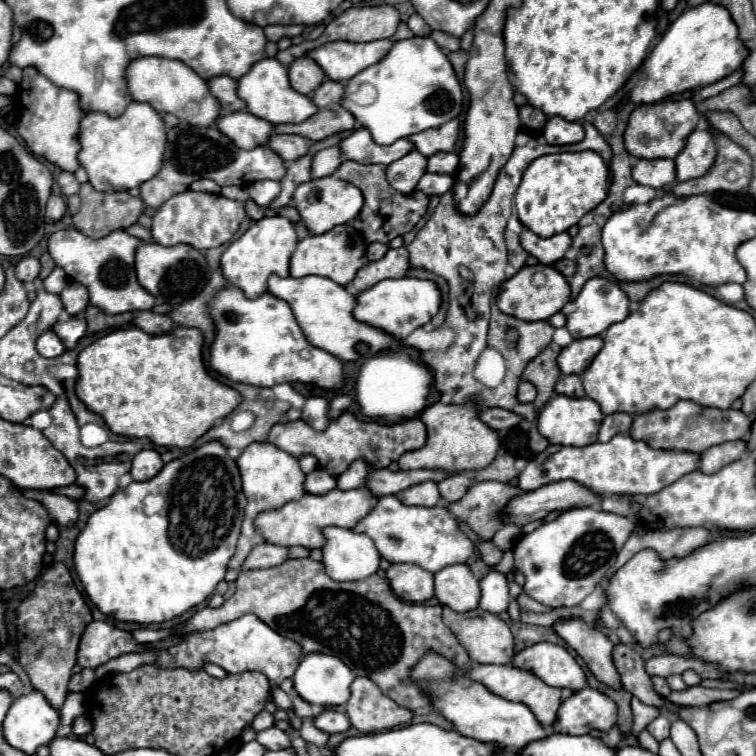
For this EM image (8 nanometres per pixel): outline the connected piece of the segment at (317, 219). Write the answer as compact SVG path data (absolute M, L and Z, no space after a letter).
M330 175L330 177L312 179L312 181L306 181L306 183L298 185L298 189L294 191L294 205L296 205L304 225L312 233L326 233L336 225L352 221L360 213L360 209L364 205L364 197L362 197L362 191L358 187L354 187L346 181L334 179Z

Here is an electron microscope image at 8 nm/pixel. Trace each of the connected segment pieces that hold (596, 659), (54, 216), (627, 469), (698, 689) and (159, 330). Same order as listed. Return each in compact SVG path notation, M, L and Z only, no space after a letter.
M570 619L556 623L554 631L584 659L584 663L600 683L612 689L622 689L620 673L612 657L616 645L600 629L588 629L580 619Z
M52 195L48 199L48 207L46 207L46 221L48 223L56 223L56 221L60 221L64 217L64 213L66 213L66 201L64 201L64 197Z
M614 435L608 443L592 443L586 447L562 447L548 449L532 459L518 475L518 487L522 491L534 491L544 485L572 479L588 487L596 495L652 495L672 485L676 479L698 469L696 453L666 453L662 449L650 449L644 441L634 441L630 435Z
M702 685L688 687L684 691L672 691L668 699L676 705L686 705L686 707L704 707L714 701L726 701L730 697L736 697L736 689L706 689Z
M138 311L132 323L136 327L140 327L144 333L150 333L150 335L162 335L162 333L172 331L172 327L174 327L170 317L158 315L154 311Z

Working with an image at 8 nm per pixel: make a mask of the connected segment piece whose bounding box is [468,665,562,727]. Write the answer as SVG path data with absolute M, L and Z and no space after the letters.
M478 665L468 673L468 679L486 685L486 689L490 693L494 693L494 695L498 695L502 699L518 701L518 703L528 705L532 709L532 713L538 717L538 721L542 721L542 725L546 725L546 727L552 725L552 721L556 717L556 711L558 711L558 705L562 701L560 699L560 689L550 687L544 681L538 681L538 677L534 677L532 673L514 669L510 665Z

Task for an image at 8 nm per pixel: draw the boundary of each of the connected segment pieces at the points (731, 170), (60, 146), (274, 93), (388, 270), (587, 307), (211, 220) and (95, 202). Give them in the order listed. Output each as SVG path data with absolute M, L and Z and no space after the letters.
M710 127L710 133L716 141L717 157L714 165L710 167L710 173L706 177L698 177L694 181L676 183L670 191L678 197L688 195L704 195L714 191L728 191L738 193L744 187L748 187L752 179L752 159L750 155L736 145L732 139L728 139L718 129Z
M26 67L24 77L18 83L16 103L20 107L20 119L18 119L16 131L24 139L26 147L36 157L42 157L58 165L60 169L74 173L80 167L78 163L78 153L82 149L78 139L80 121L86 117L86 113L80 107L80 97L74 91L56 87L44 75L40 75L34 67Z
M270 57L254 63L250 67L250 71L238 79L238 97L246 103L248 113L252 113L252 115L256 115L260 119L266 119L272 125L278 125L278 123L302 123L302 121L306 121L308 117L312 117L318 111L318 107L310 101L310 97L306 97L302 93L296 93L290 87L286 67L280 61L270 59Z
M406 247L388 249L388 253L386 253L382 259L366 263L366 265L356 273L356 277L354 277L354 281L352 281L352 287L360 293L360 291L366 291L368 287L376 285L378 281L406 277L408 267L410 267L410 265L408 265L408 251L406 251Z
M594 277L594 279L586 281L580 295L574 299L574 305L576 305L576 309L566 315L566 329L570 331L570 335L574 339L602 335L610 325L624 321L630 313L628 311L630 301L628 301L626 293L618 287L618 283L614 283L610 279L602 279L602 277Z
M192 189L170 197L152 217L152 237L160 245L192 245L194 249L206 251L212 247L220 247L222 243L230 241L232 235L238 231L238 225L244 217L244 203L232 201L224 195L212 193L196 193Z
M90 183L80 187L82 205L72 217L74 227L92 239L102 239L116 229L128 229L144 213L144 203L140 197L124 193L102 193Z

